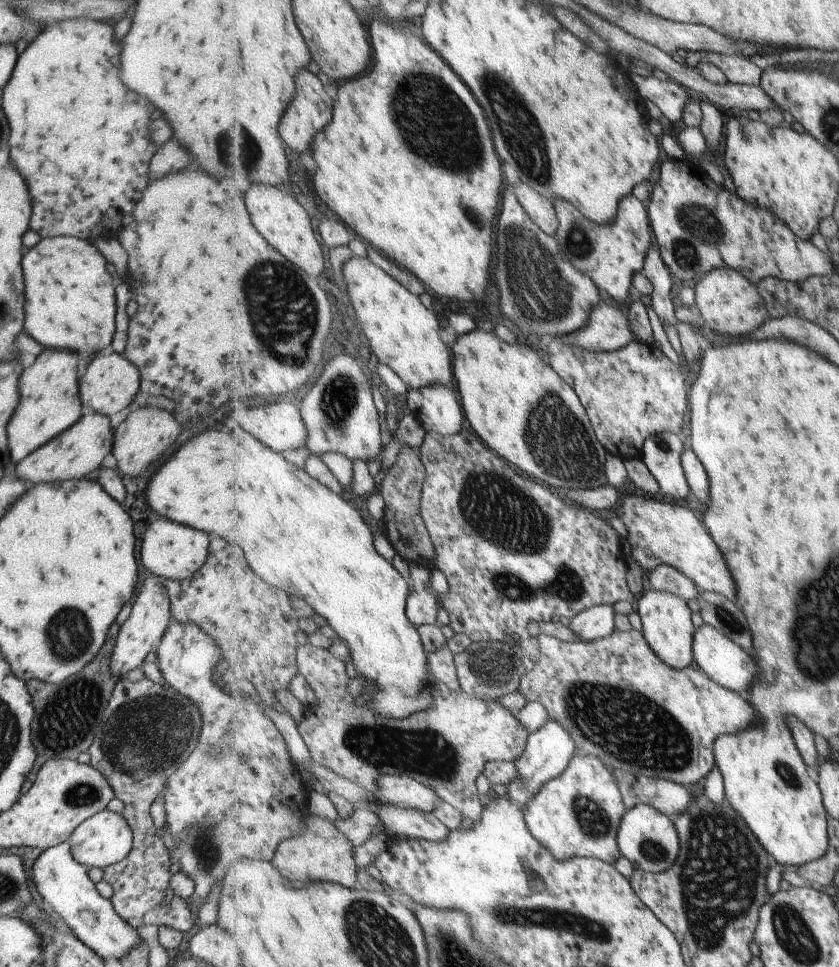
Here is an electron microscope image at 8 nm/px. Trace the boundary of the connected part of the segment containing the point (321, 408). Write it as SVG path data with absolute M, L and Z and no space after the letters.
M345 352L333 357L317 374L314 385L309 391L302 392L298 398L303 420L308 430L306 447L315 454L325 452L340 452L349 461L356 458L373 460L381 452L381 424L379 424L379 412L373 398L373 383L369 373L363 372L363 363L356 357L349 356Z

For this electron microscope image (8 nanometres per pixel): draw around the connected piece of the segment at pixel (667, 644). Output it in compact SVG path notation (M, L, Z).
M649 590L638 596L636 610L642 618L642 633L664 663L674 669L686 669L695 665L694 634L696 629L693 626L691 610L686 600L671 593Z

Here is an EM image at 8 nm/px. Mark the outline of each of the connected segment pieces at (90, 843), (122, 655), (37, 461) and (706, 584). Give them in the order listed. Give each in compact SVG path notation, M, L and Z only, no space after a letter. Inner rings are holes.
M103 809L99 813L82 820L68 836L71 856L87 868L97 866L105 868L123 860L132 845L132 832L122 815Z
M149 574L149 577L146 577L141 582L141 586L139 586L139 590L135 594L135 601L131 605L131 611L116 632L111 656L109 657L111 672L121 676L119 679L126 679L125 674L129 670L139 666L141 662L145 662L143 659L149 651L155 650L156 644L170 619L168 594L165 592L163 585L158 581L158 578Z
M83 411L74 425L55 435L17 464L17 476L29 482L55 482L85 478L91 470L99 469L101 460L110 452L114 432L110 418L93 411Z
M627 494L622 496L616 511L629 529L627 541L631 546L631 555L642 570L651 574L667 565L688 576L699 590L713 590L735 600L737 586L731 578L727 562L713 534L709 534L707 526L695 516L693 510L671 501L661 502L639 494Z

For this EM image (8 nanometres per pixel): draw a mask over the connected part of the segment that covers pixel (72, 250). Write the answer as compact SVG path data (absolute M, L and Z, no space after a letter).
M56 236L41 238L35 246L31 246L31 250L27 250L21 258L21 268L23 268L23 282L25 282L25 296L23 296L23 330L35 340L39 342L41 346L47 346L47 348L65 348L65 350L75 350L79 354L83 354L83 357L87 360L83 360L83 368L86 367L87 362L90 361L93 354L102 352L109 349L109 344L112 339L114 329L114 316L115 316L115 295L114 280L112 275L105 270L106 260L102 257L102 254L91 244L90 241L80 239L77 237L68 236Z

